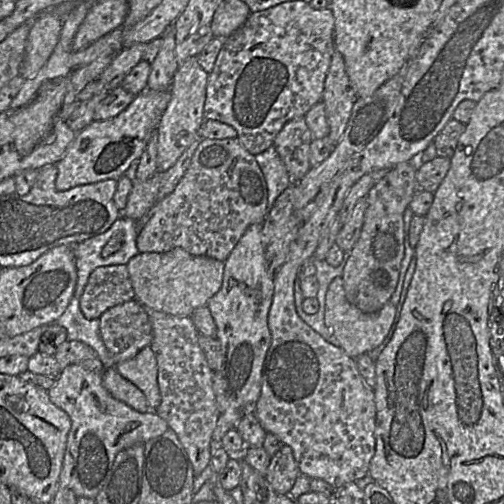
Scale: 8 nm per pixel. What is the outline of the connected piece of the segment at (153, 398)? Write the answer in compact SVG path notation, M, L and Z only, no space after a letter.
M145 347L129 360L115 364L113 368L143 392L152 410L160 405L157 361L150 347Z

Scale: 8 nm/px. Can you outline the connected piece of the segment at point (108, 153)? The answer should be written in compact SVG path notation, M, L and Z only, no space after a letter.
M168 89L145 90L134 96L128 107L117 116L107 120L93 120L83 130L77 132L65 154L56 163L58 169L56 189L66 191L79 185L108 179L118 180L124 176L131 163L138 160L144 152L170 98Z

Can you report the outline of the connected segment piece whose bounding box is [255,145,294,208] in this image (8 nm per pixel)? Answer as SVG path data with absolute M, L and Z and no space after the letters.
M274 145L255 155L269 190L269 207L292 183L287 169Z

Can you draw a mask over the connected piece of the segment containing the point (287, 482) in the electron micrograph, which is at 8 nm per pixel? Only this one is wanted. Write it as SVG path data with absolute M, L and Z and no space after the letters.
M284 444L270 459L265 479L281 495L288 495L297 478L302 475L292 449Z

